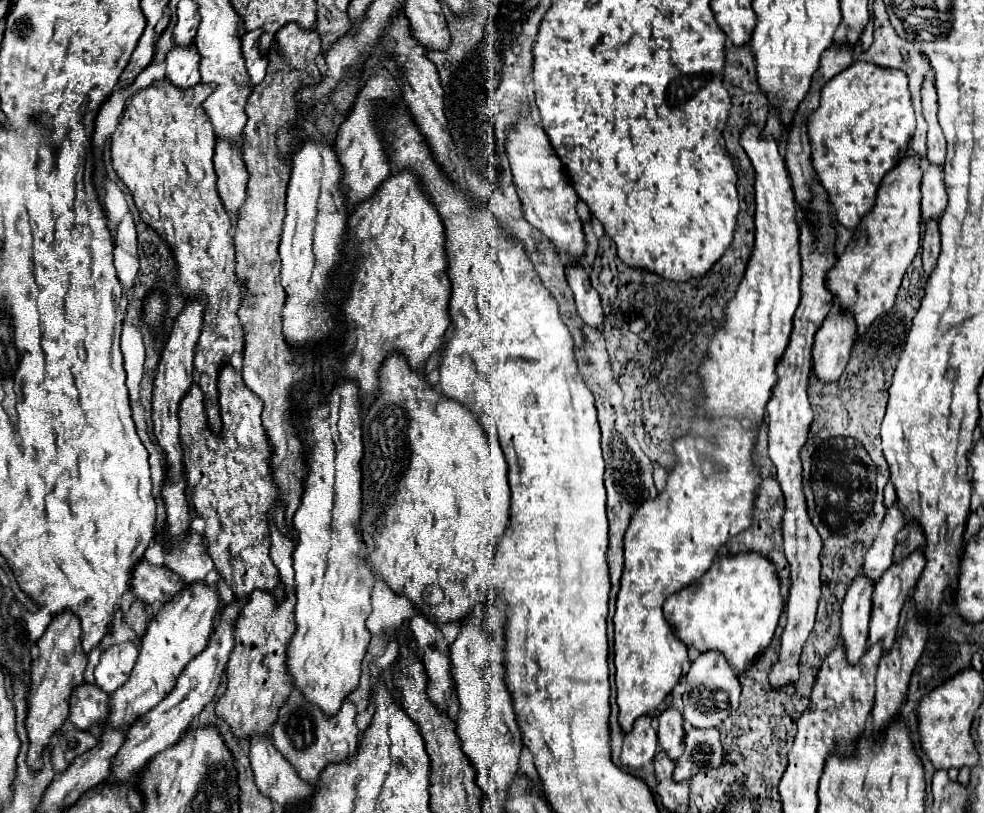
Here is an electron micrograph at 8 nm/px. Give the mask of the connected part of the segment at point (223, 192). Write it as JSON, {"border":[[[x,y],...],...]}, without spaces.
{"border":[[[217,138],[215,156],[213,156],[215,172],[217,172],[217,192],[225,204],[225,210],[231,216],[237,216],[237,208],[243,206],[247,198],[247,180],[249,172],[243,164],[241,150],[231,142]]]}

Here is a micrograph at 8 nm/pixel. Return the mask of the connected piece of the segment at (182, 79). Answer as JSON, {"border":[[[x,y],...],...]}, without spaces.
{"border":[[[173,48],[165,58],[167,70],[165,80],[169,80],[175,88],[187,90],[199,84],[199,54],[197,48]]]}

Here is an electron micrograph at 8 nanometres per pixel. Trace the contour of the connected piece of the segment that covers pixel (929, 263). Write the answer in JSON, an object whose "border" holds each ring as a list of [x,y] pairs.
{"border":[[[929,220],[927,222],[927,232],[925,232],[925,238],[923,238],[923,246],[921,248],[923,248],[923,268],[925,268],[925,274],[931,274],[931,270],[937,264],[939,248],[941,248],[937,220]]]}

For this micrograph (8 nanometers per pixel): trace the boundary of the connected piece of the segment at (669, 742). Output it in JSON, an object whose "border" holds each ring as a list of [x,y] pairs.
{"border":[[[669,706],[661,716],[659,716],[659,744],[661,748],[677,760],[683,754],[683,738],[685,738],[685,720],[683,714]]]}

